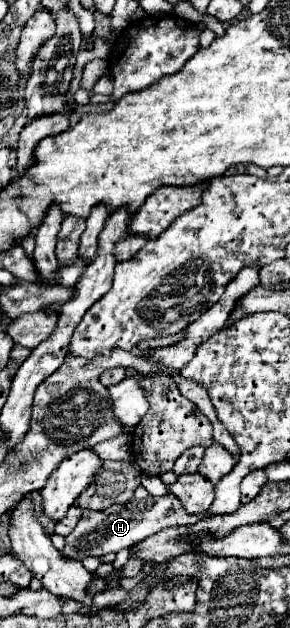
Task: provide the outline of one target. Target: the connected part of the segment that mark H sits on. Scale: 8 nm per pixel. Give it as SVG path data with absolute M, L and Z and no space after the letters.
M164 494L164 496L146 496L144 500L130 500L126 504L116 504L110 506L102 512L96 510L84 510L82 520L76 524L74 532L66 536L66 546L62 548L62 556L66 560L78 560L82 562L88 556L104 556L108 552L120 552L124 548L132 548L136 542L168 528L168 526L192 526L198 520L204 518L194 518L190 516L178 498L174 494Z

